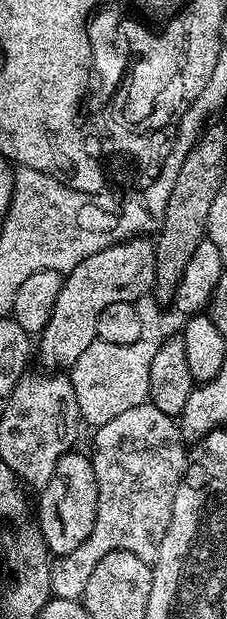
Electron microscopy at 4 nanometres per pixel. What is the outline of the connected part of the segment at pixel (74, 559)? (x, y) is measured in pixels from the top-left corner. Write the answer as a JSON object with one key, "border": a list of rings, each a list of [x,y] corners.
{"border":[[[148,401],[137,405],[137,409],[120,413],[113,417],[113,421],[98,427],[94,435],[95,452],[90,452],[89,458],[97,477],[97,517],[93,521],[93,533],[89,533],[89,537],[85,537],[85,541],[81,541],[73,553],[60,555],[52,562],[51,594],[57,599],[82,600],[89,576],[93,569],[97,569],[97,563],[101,557],[105,557],[105,553],[128,551],[141,557],[141,561],[154,564],[173,517],[173,497],[177,497],[177,485],[183,480],[183,473],[187,469],[189,451],[183,432],[178,422],[172,416],[161,413],[154,402]]]}

